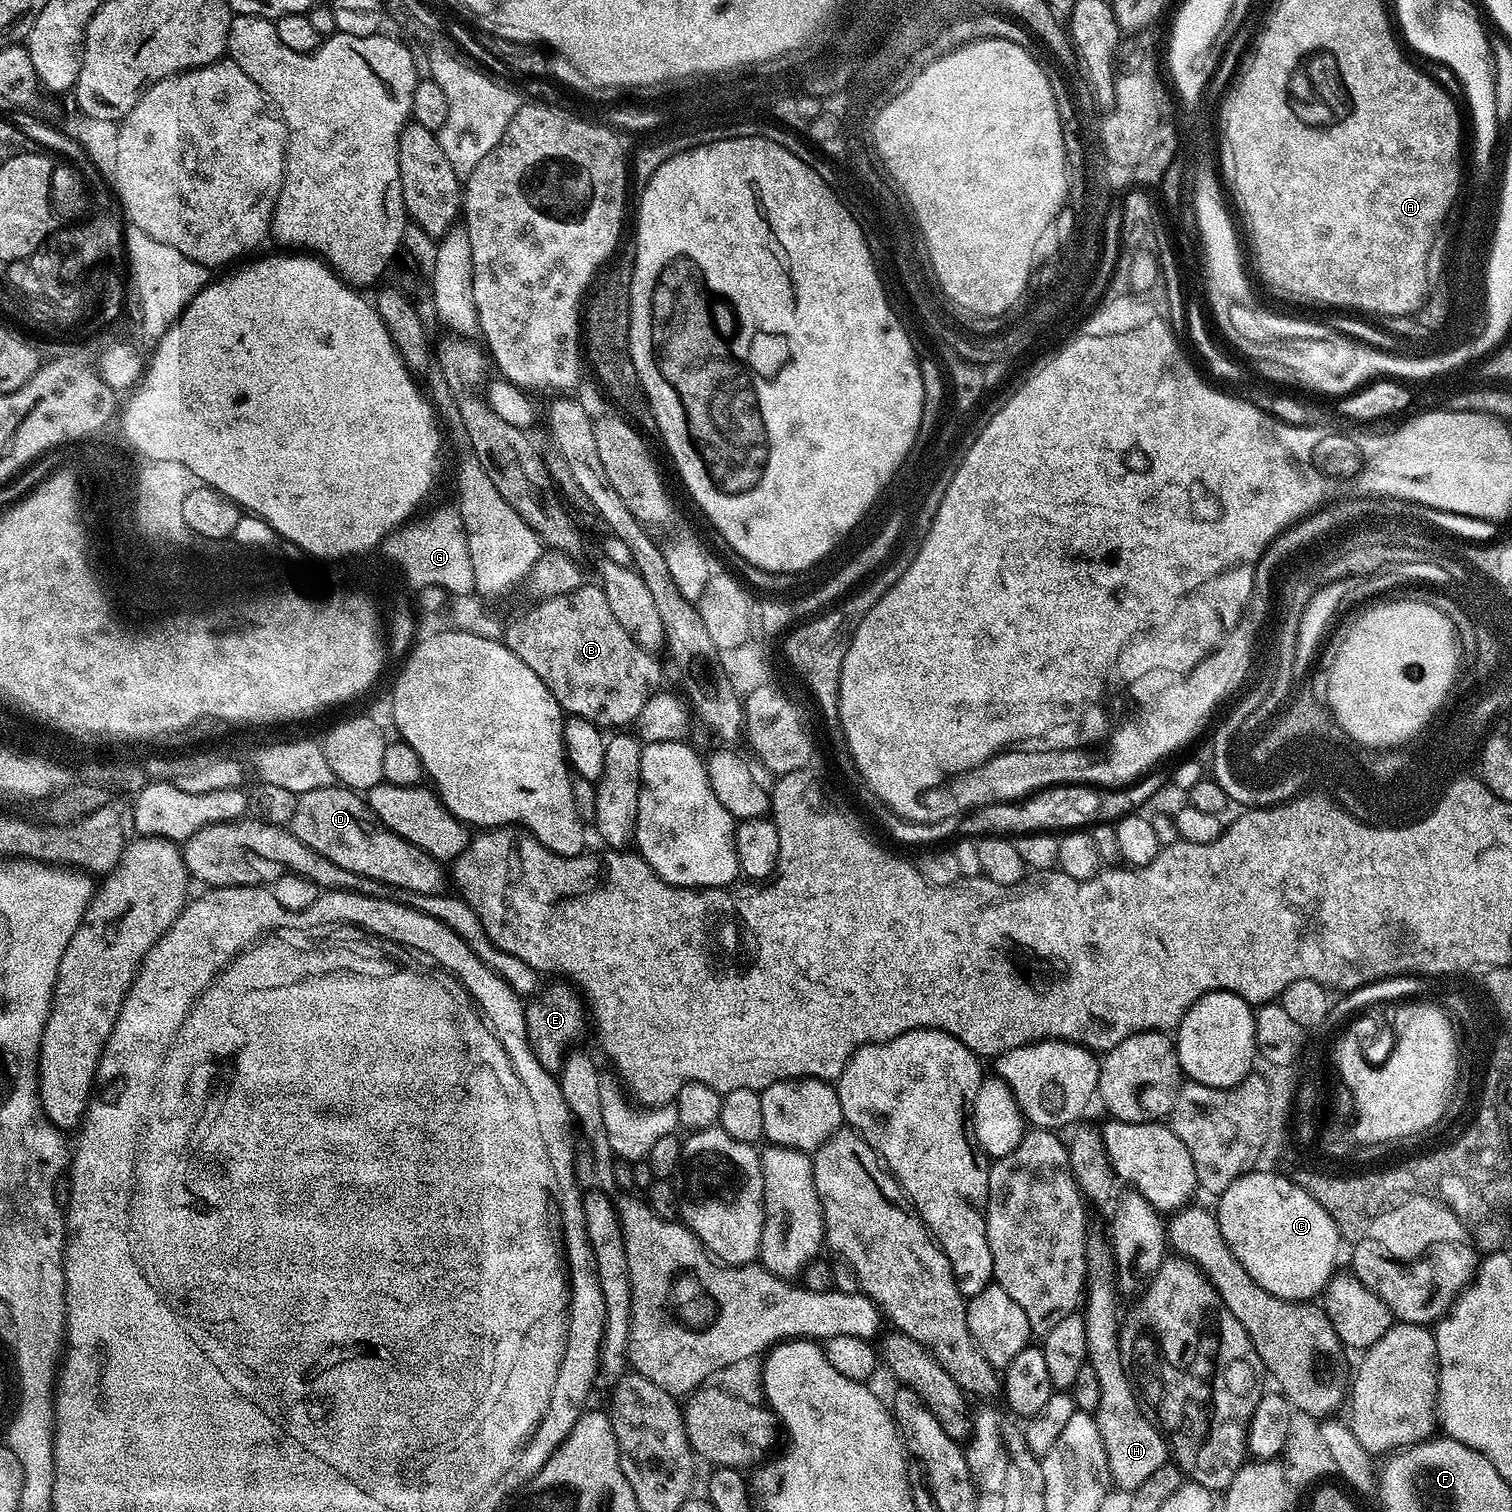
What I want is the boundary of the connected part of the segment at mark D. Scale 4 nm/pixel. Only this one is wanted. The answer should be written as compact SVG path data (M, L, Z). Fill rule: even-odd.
M333 786L299 793L290 831L310 850L322 854L322 858L330 858L334 866L387 884L389 889L442 894L449 887L450 876L445 865L426 854L426 850L406 842L406 838L398 838L394 830L382 826L359 791Z

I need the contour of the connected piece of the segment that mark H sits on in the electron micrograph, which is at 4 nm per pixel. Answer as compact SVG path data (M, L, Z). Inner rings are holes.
M1089 1231L1086 1236L1086 1299L1082 1304L1082 1315L1088 1351L1086 1363L1094 1366L1099 1383L1100 1395L1094 1415L1106 1450L1111 1483L1115 1487L1117 1484L1125 1494L1131 1494L1154 1470L1169 1463L1170 1453L1167 1440L1144 1415L1128 1380L1126 1361L1120 1353L1122 1312L1116 1309L1116 1278L1118 1271L1111 1243L1098 1233Z

